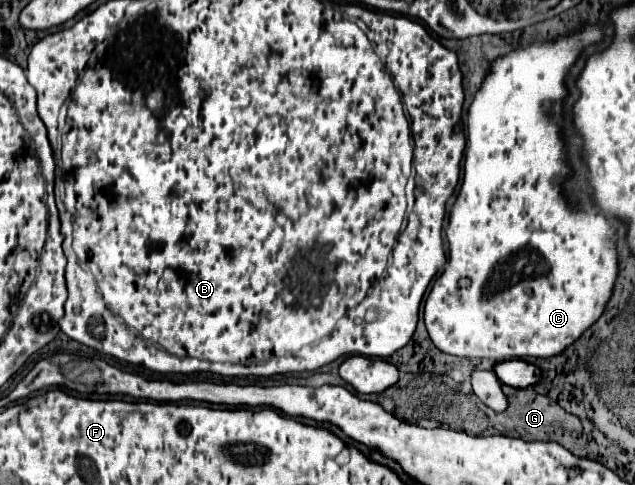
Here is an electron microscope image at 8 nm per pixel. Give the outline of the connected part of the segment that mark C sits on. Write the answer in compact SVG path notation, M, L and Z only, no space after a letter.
M596 26L584 28L580 34L570 34L564 38L564 42L544 42L540 46L528 46L524 50L516 50L516 54L508 54L508 58L498 58L492 64L492 74L484 80L484 86L476 94L470 110L468 110L468 122L466 122L466 162L464 162L464 182L460 188L460 194L450 210L450 224L446 230L448 240L448 262L442 272L442 276L434 282L434 288L430 290L424 306L424 322L428 328L428 334L434 342L434 346L446 354L462 356L462 358L488 358L488 360L510 360L510 358L548 358L552 354L560 354L564 346L570 346L592 322L596 322L596 316L602 314L616 274L618 274L618 258L616 258L616 244L612 238L612 228L604 220L604 216L596 210L592 210L592 216L584 216L586 212L574 212L560 196L560 188L556 188L554 178L560 176L558 158L562 154L560 134L558 134L558 118L560 110L558 104L566 96L564 88L564 76L568 68L576 62L578 52L586 44L594 44L602 40L602 30Z

